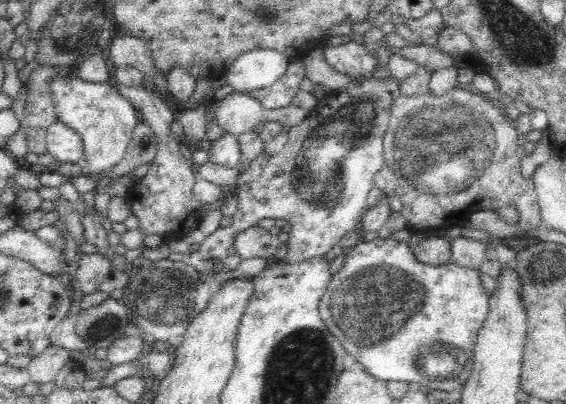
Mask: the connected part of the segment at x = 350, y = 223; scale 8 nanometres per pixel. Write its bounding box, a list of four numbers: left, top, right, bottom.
[168,40,401,278]

